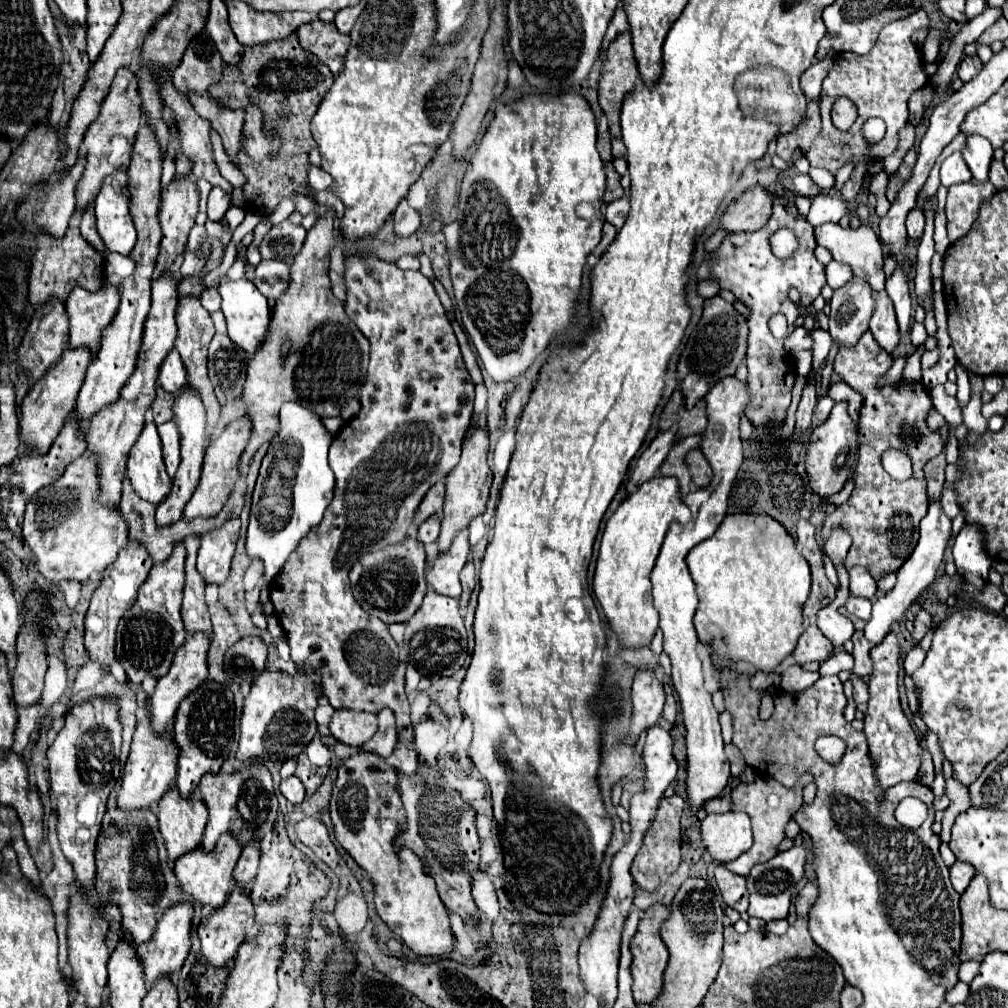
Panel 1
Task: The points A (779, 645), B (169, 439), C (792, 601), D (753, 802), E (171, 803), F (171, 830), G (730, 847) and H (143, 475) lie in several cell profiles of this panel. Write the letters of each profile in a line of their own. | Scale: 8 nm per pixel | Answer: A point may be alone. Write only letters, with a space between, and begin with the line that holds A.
A C
B
D
E F
G
H

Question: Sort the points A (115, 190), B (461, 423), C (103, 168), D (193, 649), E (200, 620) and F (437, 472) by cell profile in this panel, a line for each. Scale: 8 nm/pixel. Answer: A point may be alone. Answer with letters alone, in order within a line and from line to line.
A
B F
C
D
E

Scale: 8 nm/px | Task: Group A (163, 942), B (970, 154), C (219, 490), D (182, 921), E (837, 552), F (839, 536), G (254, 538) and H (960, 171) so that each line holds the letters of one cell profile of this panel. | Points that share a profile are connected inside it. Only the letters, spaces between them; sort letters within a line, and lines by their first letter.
A D
B
C
E F
G
H

